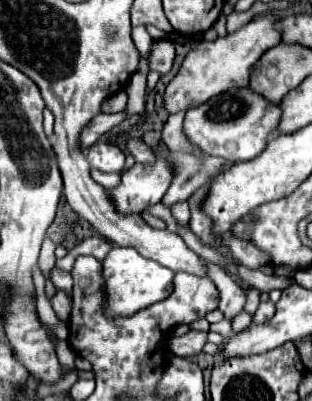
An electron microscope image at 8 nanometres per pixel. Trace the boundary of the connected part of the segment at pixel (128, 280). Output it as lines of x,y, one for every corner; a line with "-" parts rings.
112,247
112,251
106,255
102,261
104,265
104,281
106,281
106,293
108,293
108,303
106,303
106,313
110,317
114,315
134,315
136,311
150,307
172,293
172,281
174,281
174,271
168,267
162,267
160,263
142,257
136,249
132,247

